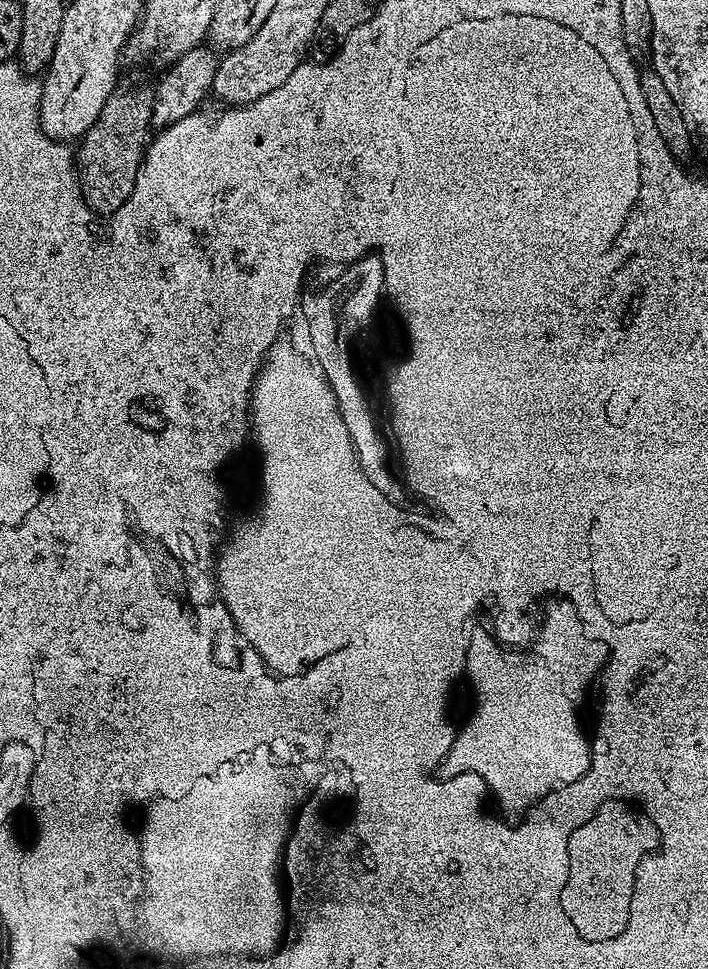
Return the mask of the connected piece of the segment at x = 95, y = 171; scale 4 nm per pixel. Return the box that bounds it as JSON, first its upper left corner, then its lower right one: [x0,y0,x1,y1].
[74,85,155,214]

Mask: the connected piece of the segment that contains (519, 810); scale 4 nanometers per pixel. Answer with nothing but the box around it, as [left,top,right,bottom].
[444,630,590,818]

